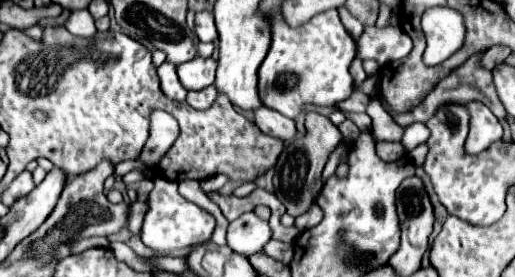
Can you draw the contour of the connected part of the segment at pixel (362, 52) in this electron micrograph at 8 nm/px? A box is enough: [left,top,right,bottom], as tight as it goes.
[356,27,412,65]

